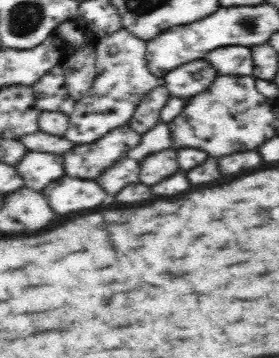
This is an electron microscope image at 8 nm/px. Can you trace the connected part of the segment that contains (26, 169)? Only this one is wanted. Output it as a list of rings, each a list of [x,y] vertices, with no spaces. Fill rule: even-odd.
[[[28,153],[24,159],[16,165],[20,171],[20,177],[24,179],[24,185],[30,189],[44,189],[50,181],[56,181],[64,175],[62,157],[54,153]]]

